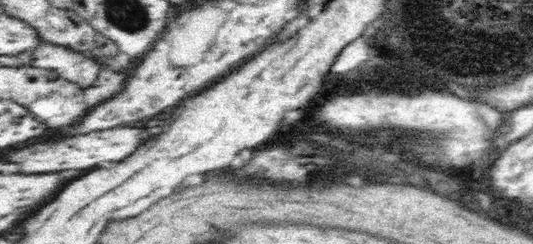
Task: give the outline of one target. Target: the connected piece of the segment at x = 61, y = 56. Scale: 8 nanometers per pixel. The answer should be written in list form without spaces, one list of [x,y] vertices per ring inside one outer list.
[[[44,41],[38,46],[38,50],[26,50],[24,54],[16,55],[16,58],[24,60],[26,66],[56,70],[60,78],[76,82],[82,88],[94,84],[100,72],[100,66],[88,56]]]

